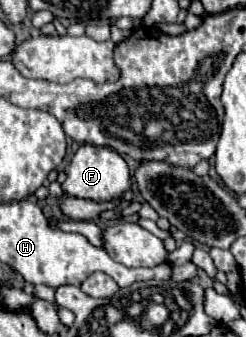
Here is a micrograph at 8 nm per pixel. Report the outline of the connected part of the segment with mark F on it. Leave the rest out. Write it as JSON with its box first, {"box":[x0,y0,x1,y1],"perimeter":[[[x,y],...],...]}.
{"box":[61,145,131,201],"perimeter":[[[81,145],[69,163],[67,179],[61,187],[63,187],[63,193],[69,197],[91,199],[91,201],[111,201],[131,187],[131,175],[125,159],[117,151],[109,147]]]}

